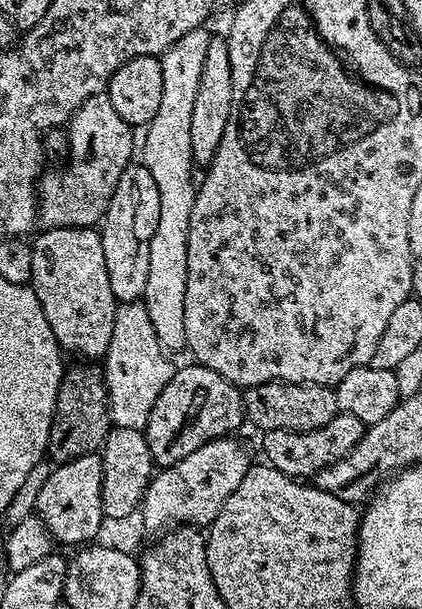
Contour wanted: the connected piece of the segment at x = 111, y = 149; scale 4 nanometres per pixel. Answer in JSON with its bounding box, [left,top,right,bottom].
[38,91,136,228]

